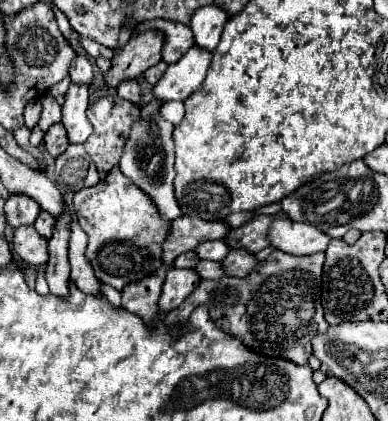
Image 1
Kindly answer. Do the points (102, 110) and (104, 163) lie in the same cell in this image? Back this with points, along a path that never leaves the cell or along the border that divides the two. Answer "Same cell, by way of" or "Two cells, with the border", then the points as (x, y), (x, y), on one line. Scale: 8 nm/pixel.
Same cell, by way of (107, 149)

